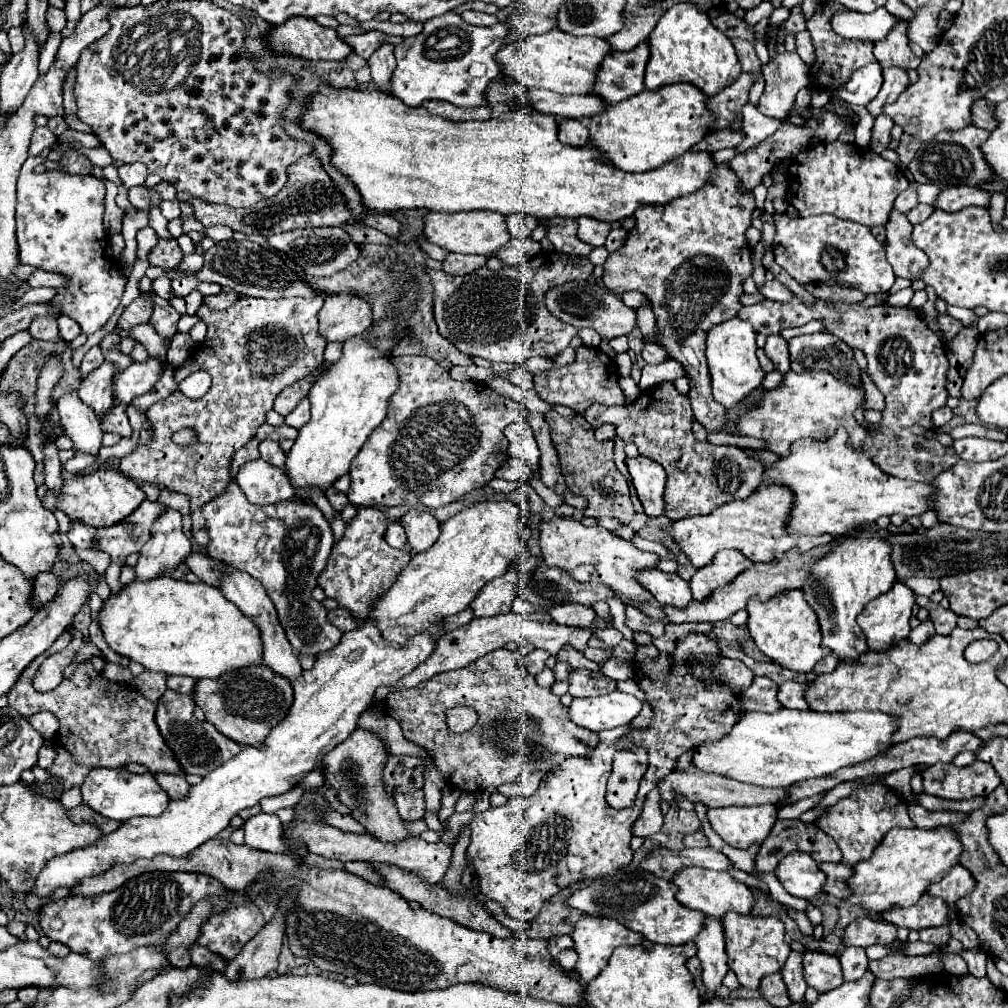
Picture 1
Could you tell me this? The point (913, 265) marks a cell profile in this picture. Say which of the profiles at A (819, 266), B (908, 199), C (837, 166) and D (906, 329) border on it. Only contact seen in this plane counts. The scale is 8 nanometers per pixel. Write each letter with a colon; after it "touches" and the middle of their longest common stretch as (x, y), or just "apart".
A: touches (888, 261)
B: touches (899, 212)
C: touches (889, 216)
D: apart

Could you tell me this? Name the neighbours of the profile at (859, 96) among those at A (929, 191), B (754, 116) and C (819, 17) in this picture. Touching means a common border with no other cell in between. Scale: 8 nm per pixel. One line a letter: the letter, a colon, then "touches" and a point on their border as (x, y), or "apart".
A: apart
B: apart
C: touches (852, 73)

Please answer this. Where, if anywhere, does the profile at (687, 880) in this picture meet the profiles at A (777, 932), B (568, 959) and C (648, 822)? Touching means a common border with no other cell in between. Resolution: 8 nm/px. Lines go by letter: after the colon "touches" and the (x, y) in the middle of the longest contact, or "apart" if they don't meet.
A: touches (736, 912)
B: apart
C: apart

